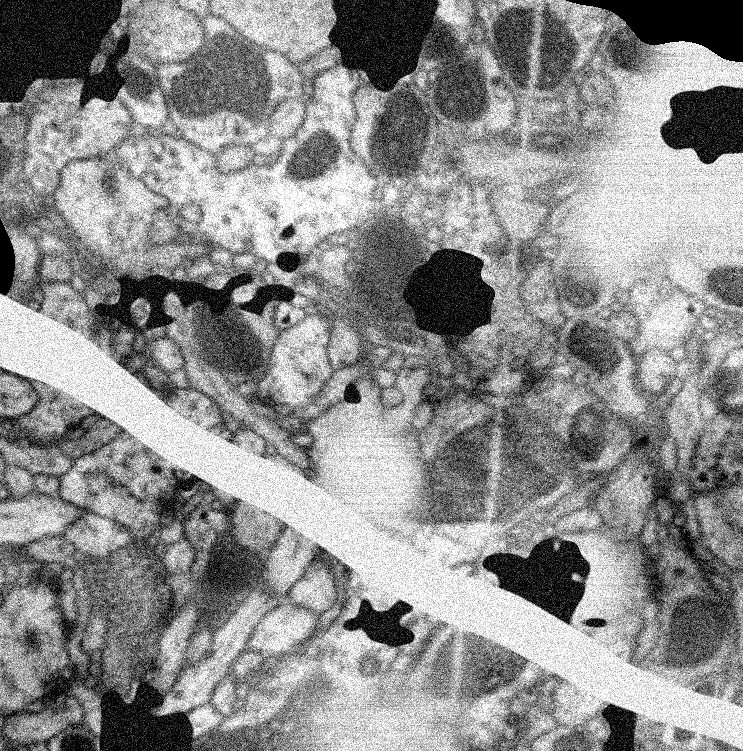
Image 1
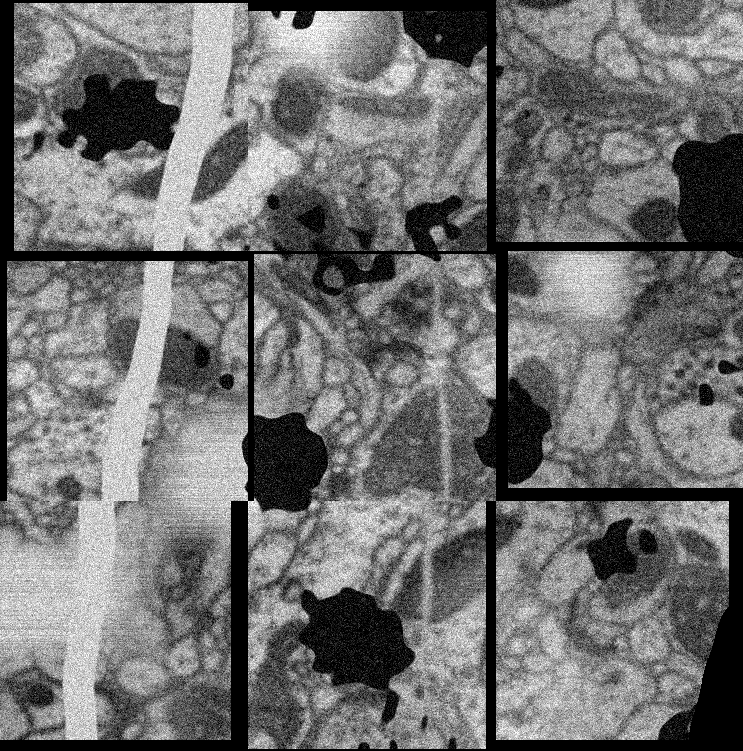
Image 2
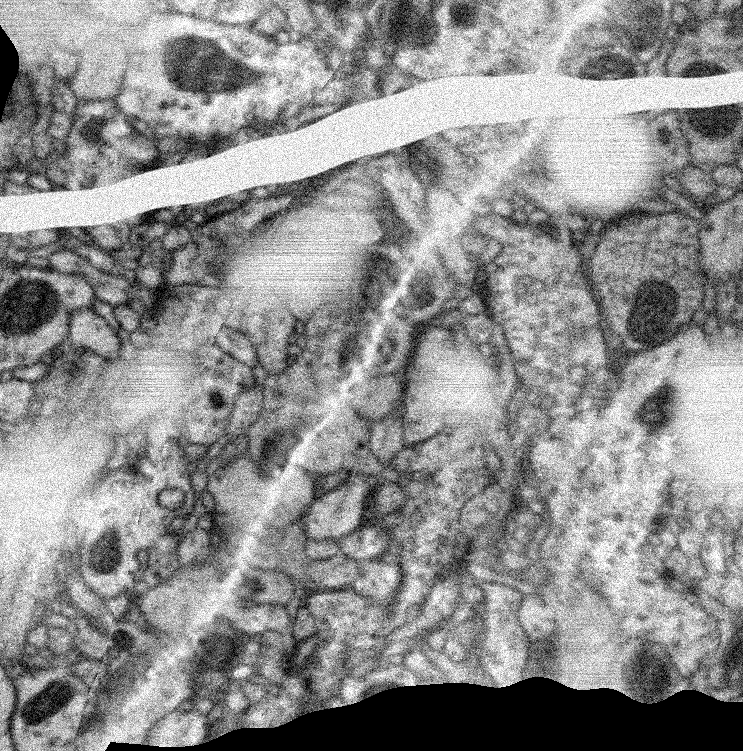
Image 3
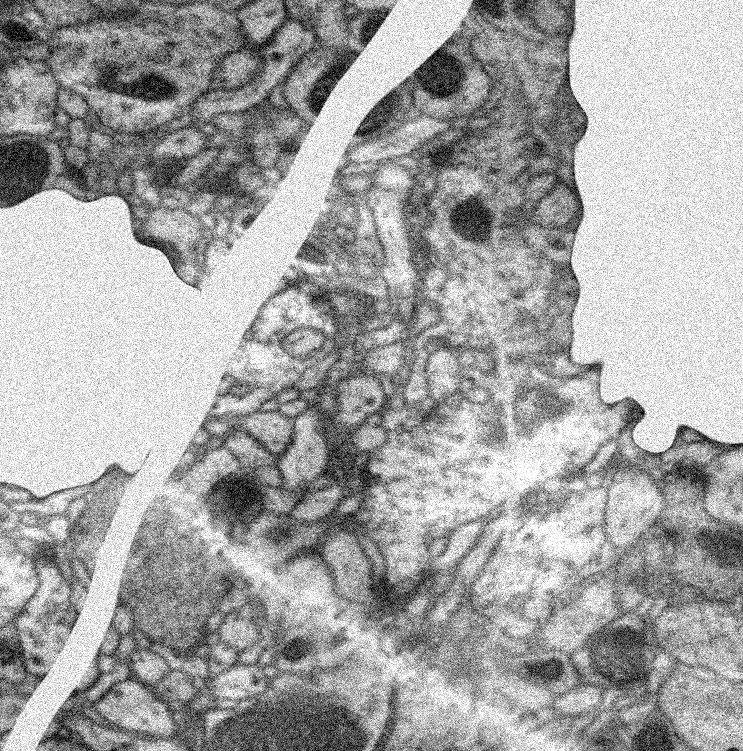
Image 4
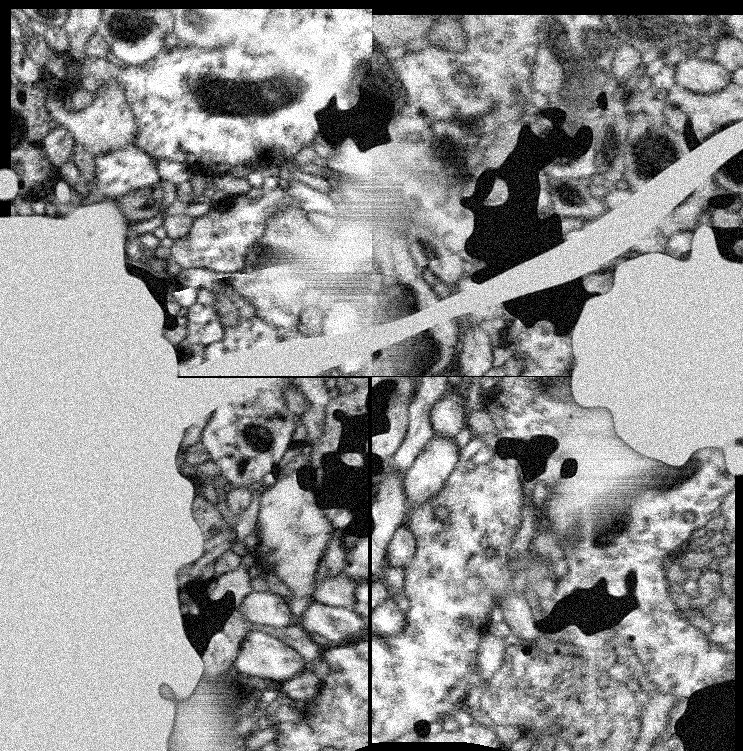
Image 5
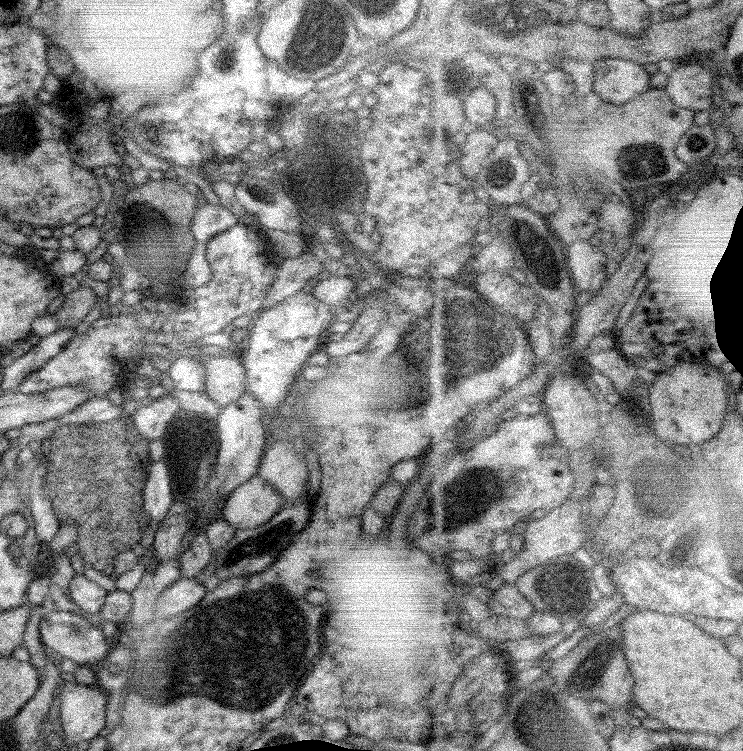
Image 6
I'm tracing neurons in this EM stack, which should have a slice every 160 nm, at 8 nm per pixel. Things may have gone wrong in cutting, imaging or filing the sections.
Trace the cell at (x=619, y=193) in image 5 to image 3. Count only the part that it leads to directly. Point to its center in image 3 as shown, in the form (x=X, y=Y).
(x=700, y=185)

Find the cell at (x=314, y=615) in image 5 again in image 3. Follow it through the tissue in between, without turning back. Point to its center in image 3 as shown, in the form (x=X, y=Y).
(x=335, y=573)

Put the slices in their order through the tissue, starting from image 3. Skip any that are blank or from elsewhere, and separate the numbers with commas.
3, 5, 2, 1, 6, 4

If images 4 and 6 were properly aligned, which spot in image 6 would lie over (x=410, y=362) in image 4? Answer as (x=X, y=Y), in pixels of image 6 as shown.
(x=351, y=297)

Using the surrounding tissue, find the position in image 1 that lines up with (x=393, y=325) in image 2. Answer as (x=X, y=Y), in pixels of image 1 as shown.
(x=460, y=363)

